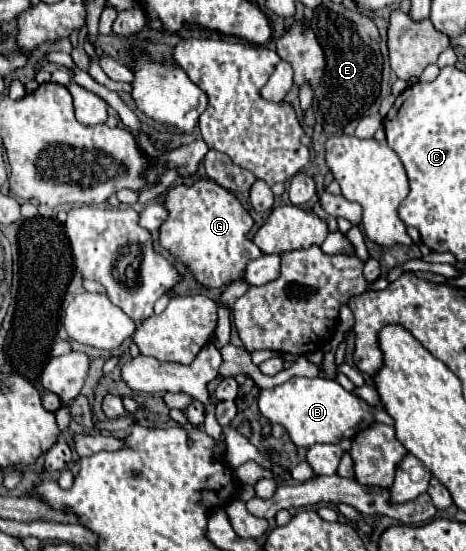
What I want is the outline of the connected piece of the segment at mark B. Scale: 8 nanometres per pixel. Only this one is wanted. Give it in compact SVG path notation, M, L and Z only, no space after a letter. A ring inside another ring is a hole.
M320 376L290 378L288 382L280 386L260 390L258 410L272 424L284 426L286 432L290 434L290 440L300 448L310 448L312 444L318 444L318 442L336 444L344 438L354 438L356 432L360 432L372 422L394 424L394 418L390 418L388 412L368 406L356 394L346 392L336 380L324 380Z

